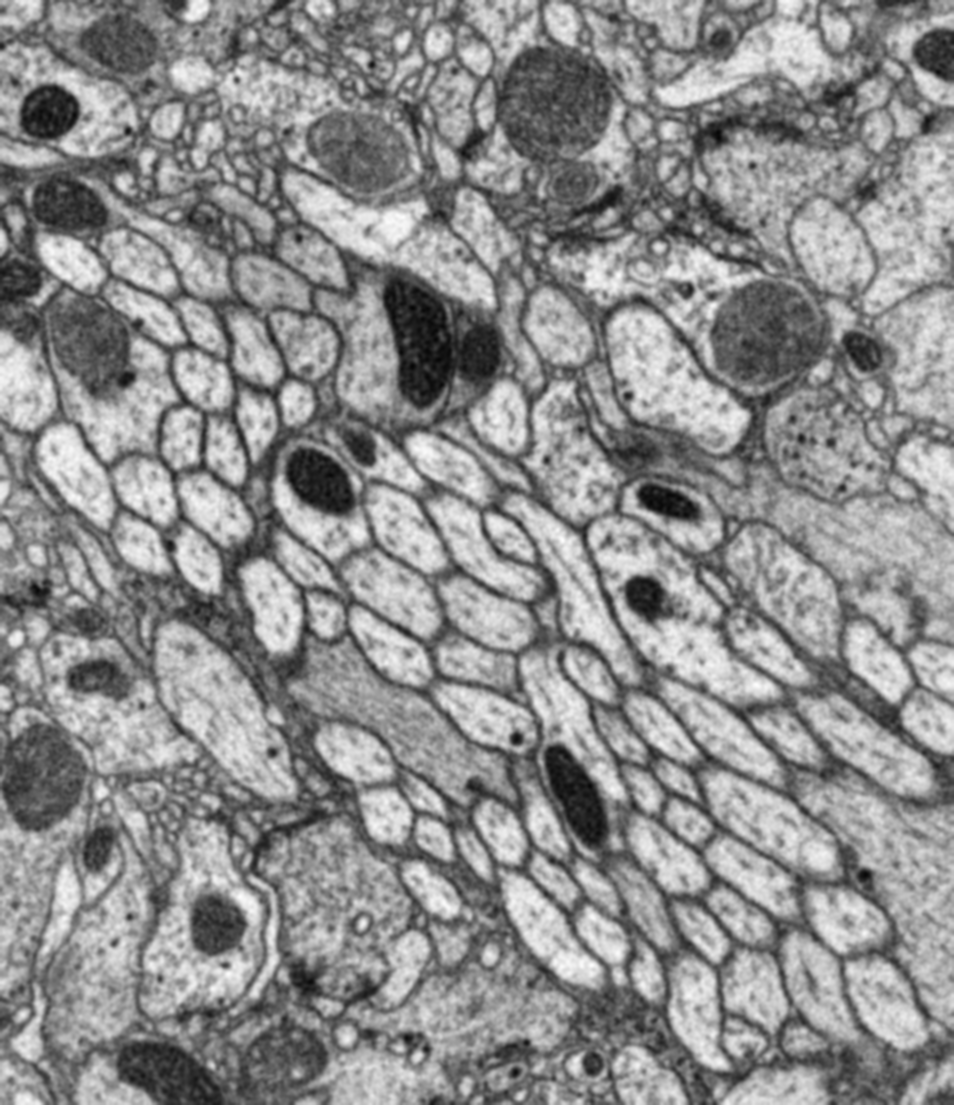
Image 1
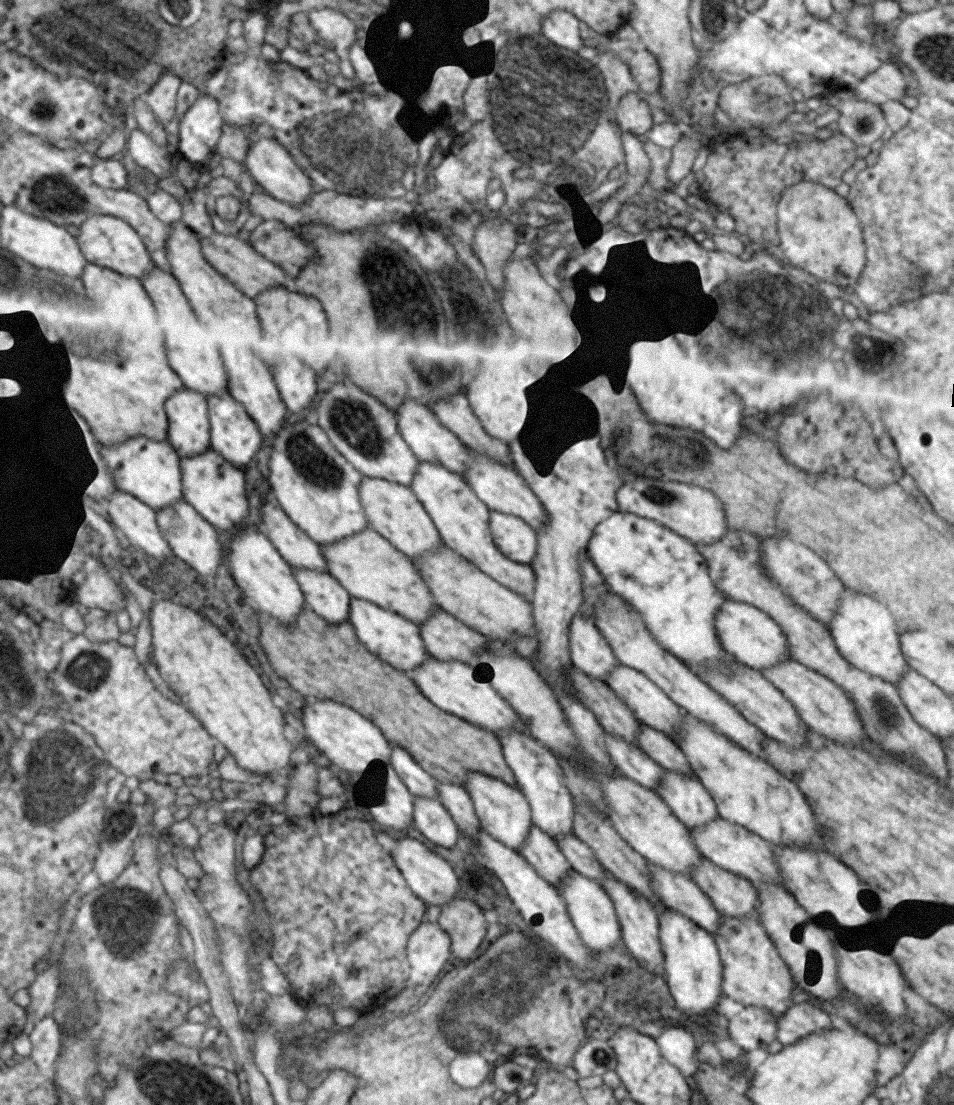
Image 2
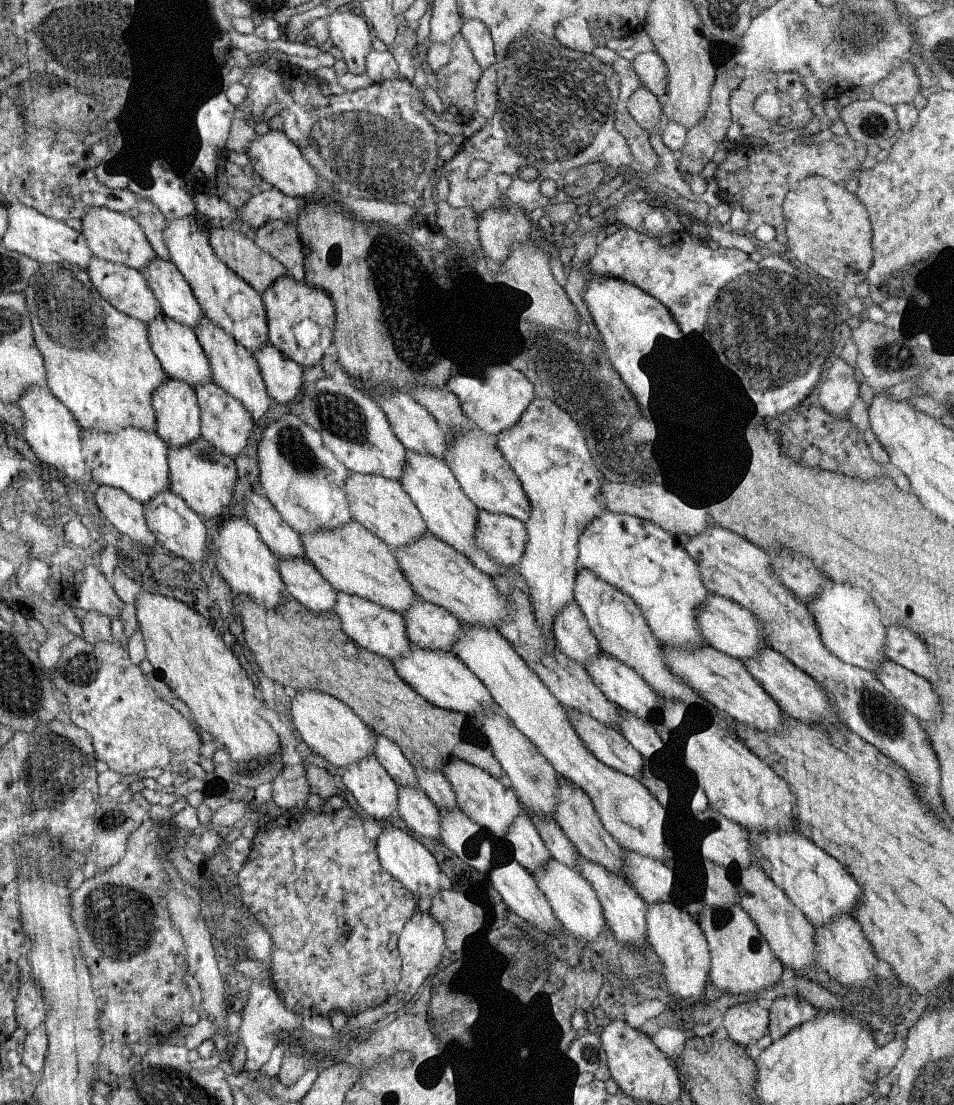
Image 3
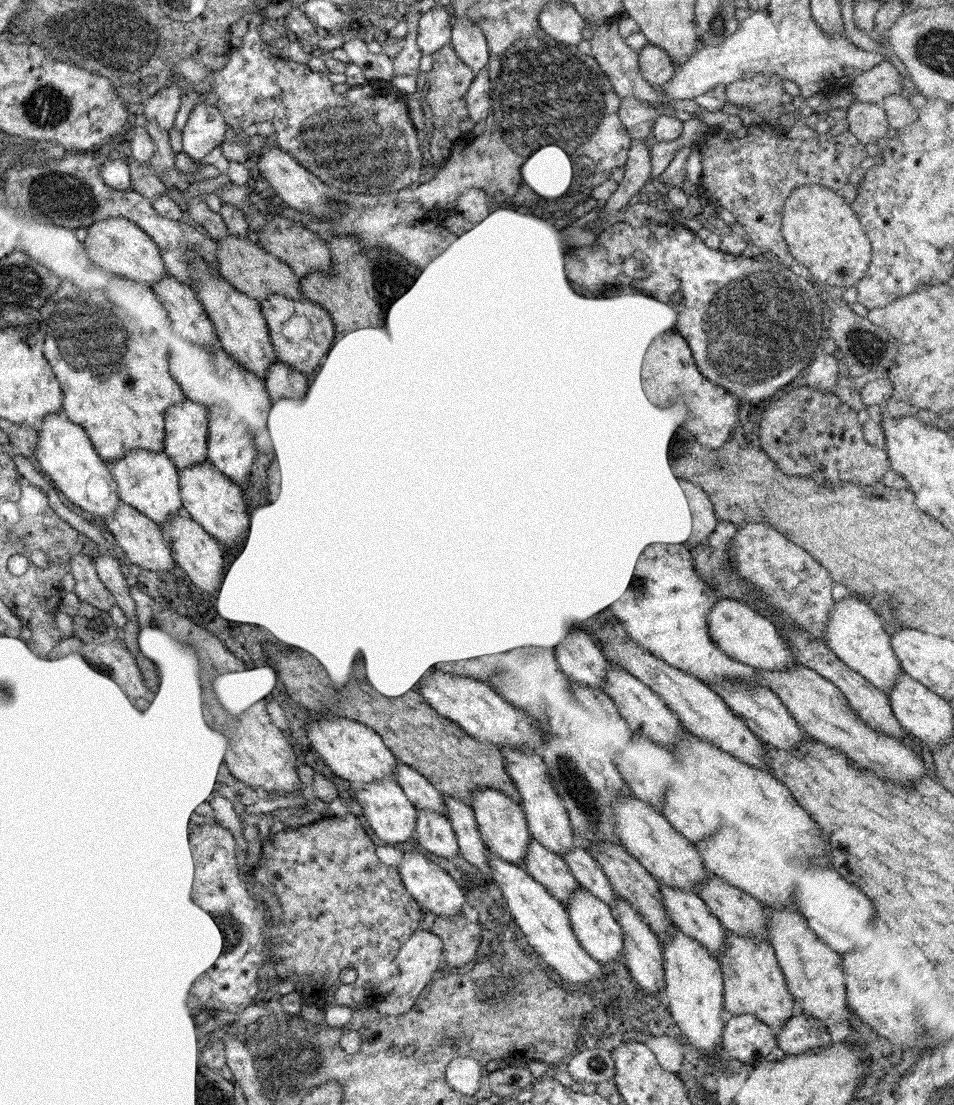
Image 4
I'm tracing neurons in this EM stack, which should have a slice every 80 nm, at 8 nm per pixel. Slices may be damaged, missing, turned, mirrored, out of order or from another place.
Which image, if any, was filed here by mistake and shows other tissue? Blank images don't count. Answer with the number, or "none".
none

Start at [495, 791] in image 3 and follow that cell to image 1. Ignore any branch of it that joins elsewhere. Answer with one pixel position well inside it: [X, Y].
[499, 826]

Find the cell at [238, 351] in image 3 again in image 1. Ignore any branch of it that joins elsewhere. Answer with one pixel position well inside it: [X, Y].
[257, 413]

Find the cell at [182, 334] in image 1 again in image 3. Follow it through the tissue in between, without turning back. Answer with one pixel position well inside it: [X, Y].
[127, 289]

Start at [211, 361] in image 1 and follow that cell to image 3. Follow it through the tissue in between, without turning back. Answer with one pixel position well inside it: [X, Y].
[176, 345]

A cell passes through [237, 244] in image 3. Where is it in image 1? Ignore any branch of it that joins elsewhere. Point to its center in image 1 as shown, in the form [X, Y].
[261, 280]

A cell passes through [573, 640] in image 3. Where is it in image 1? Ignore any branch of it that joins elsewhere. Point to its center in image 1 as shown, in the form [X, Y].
[585, 667]

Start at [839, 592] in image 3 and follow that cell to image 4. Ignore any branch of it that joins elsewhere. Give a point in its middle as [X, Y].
[854, 631]

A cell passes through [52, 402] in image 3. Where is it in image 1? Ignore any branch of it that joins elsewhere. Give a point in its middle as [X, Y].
[67, 464]

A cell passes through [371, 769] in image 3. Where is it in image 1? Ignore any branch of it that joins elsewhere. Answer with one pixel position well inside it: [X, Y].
[389, 818]

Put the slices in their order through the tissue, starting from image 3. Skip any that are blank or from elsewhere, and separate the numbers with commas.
3, 2, 4, 1

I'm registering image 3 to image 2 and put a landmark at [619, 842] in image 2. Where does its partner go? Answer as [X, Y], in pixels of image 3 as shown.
[610, 841]

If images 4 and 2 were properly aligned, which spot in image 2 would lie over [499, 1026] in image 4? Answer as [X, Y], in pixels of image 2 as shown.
[503, 1022]

